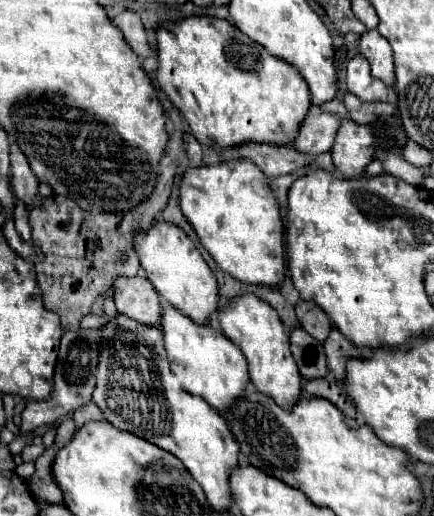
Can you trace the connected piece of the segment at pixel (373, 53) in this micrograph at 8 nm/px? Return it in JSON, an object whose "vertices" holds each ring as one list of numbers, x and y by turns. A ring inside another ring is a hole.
{"vertices":[[367,30,359,40,359,54,365,56,371,64,373,78,379,78,387,86,395,84,395,64,389,42,377,32]]}

